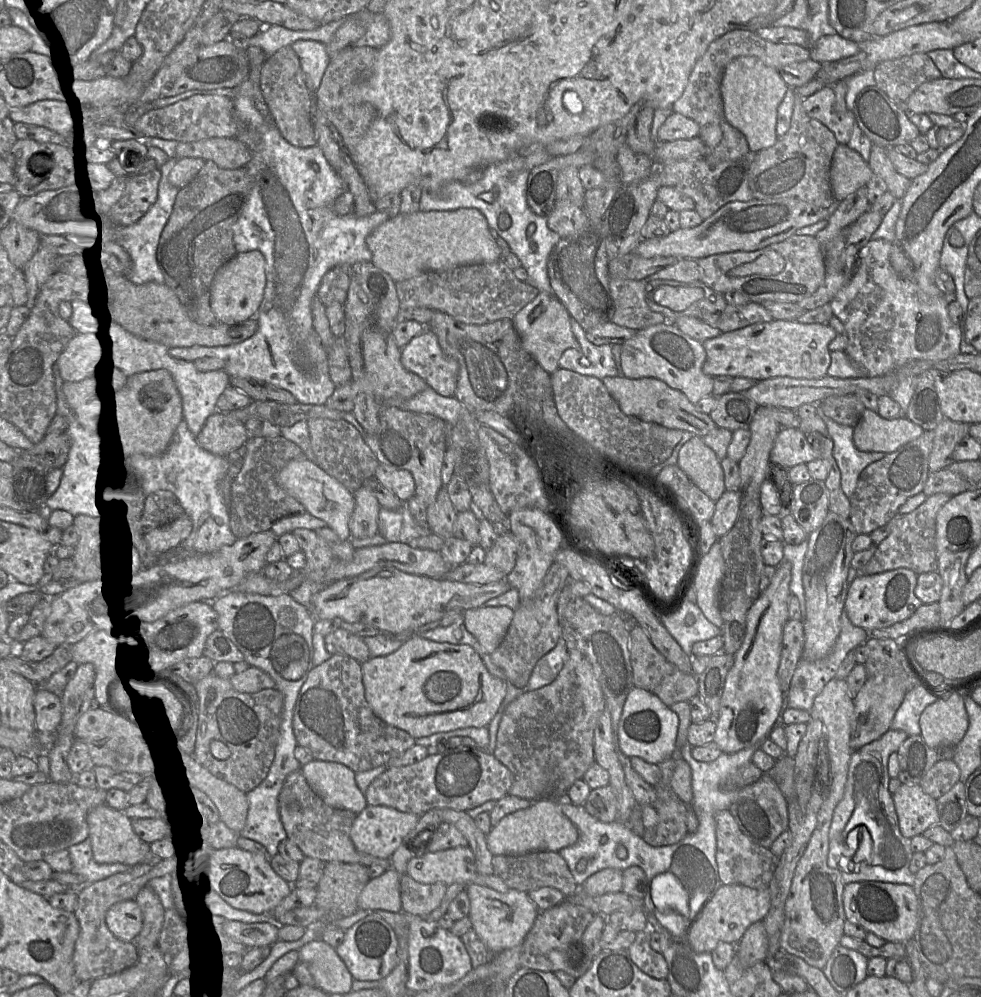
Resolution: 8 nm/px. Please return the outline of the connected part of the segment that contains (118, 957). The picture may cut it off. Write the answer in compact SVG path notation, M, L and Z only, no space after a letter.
M139 863L130 866L126 872L116 873L103 880L87 884L78 892L78 904L74 914L80 931L75 943L73 963L75 975L80 981L117 974L138 962L138 951L134 943L121 940L113 935L106 924L106 913L118 902L134 900L139 891L155 877L166 877L166 864Z

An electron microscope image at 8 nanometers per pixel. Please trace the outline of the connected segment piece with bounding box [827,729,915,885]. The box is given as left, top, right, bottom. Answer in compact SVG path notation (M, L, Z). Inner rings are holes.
M889 729L879 739L852 752L844 794L833 811L828 832L827 864L839 871L844 885L861 881L914 884L915 874L909 870L913 854L910 841L899 830L892 794L888 790L888 758L897 752L907 737L904 731ZM860 827L867 829L872 842L871 854L866 860L865 857L854 856L860 842L859 837L853 839L849 849L845 844L847 834Z

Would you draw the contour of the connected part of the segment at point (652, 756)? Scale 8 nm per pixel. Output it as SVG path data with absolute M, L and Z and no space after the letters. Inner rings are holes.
M634 686L626 698L618 724L620 750L627 757L639 757L658 765L674 754L678 728L679 718L669 707L653 693Z

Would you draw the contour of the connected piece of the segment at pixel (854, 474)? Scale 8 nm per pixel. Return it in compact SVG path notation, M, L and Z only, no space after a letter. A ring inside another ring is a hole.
M818 404L816 414L823 420L833 440L832 455L840 470L840 483L844 494L850 498L861 471L869 464L882 459L887 453L862 452L853 443L851 426L841 425L827 417Z

